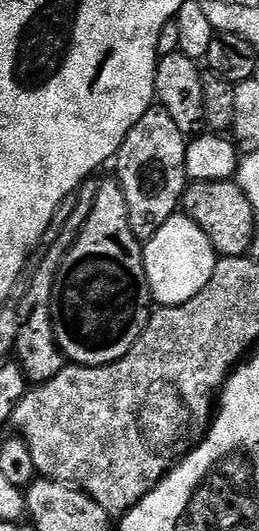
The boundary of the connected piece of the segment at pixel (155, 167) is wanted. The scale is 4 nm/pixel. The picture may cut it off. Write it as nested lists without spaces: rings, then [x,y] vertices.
[[[149,109],[140,118],[138,125],[134,125],[134,129],[130,129],[130,133],[126,133],[114,160],[114,166],[116,166],[114,175],[122,193],[126,193],[126,209],[130,213],[130,229],[134,229],[134,237],[138,237],[141,241],[152,239],[154,233],[158,233],[158,229],[162,229],[162,225],[166,225],[169,217],[177,214],[184,198],[184,189],[190,182],[186,169],[187,152],[188,143],[185,133],[174,125],[173,118],[163,109]]]

